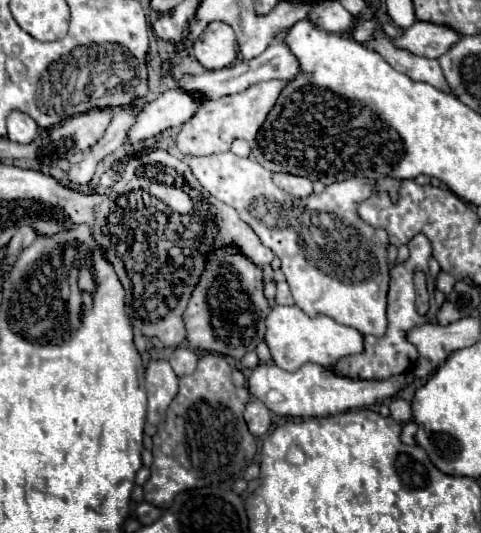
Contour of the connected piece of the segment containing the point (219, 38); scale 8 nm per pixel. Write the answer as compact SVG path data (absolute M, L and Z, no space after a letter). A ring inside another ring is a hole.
M210 22L194 42L194 54L204 68L226 68L236 58L234 30L226 22Z

